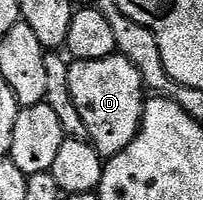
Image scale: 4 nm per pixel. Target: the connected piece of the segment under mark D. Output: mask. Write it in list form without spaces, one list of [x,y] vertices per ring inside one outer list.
[[[116,54],[100,60],[74,61],[69,70],[69,94],[73,94],[73,106],[81,113],[81,122],[85,122],[87,139],[100,156],[121,154],[133,142],[143,117],[145,87],[137,66],[129,58]]]

